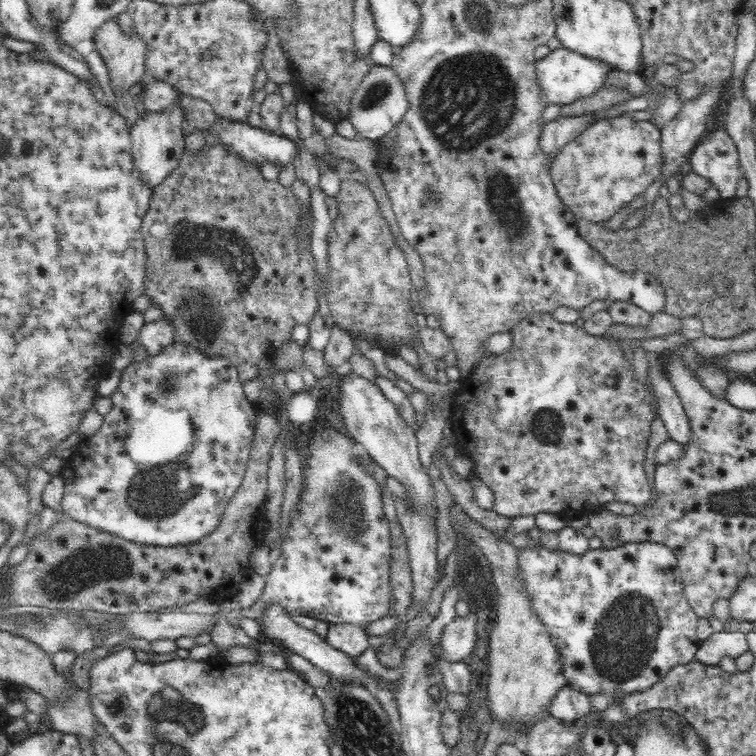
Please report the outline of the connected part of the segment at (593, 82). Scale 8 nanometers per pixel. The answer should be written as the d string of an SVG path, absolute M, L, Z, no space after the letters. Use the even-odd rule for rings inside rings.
M563 46L552 50L544 60L538 62L537 75L542 81L542 87L544 87L548 101L566 105L572 104L575 100L597 94L602 86L606 86L612 70L615 69L617 68L614 68L614 65L606 59L586 55L578 49Z

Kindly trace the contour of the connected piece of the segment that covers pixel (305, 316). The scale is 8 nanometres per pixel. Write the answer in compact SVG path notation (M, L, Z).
M220 142L215 146L204 146L196 152L184 146L177 165L154 186L154 196L150 202L150 210L144 215L141 230L149 249L148 294L155 299L155 305L161 307L164 316L172 319L176 325L176 340L184 339L189 345L196 346L208 354L222 353L234 362L239 372L240 381L254 378L259 370L258 361L261 355L273 356L284 342L290 340L290 332L296 324L309 324L323 304L327 277L319 268L318 260L312 251L315 219L311 203L304 202L294 194L290 186L284 186L278 178L268 179L262 174L258 161L248 159L234 149L232 145Z

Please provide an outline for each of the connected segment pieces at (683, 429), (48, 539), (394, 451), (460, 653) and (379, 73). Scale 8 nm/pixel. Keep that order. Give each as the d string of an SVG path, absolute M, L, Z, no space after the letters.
M654 352L647 354L650 360L650 374L653 376L654 391L656 397L660 401L660 418L663 420L670 437L676 442L688 445L694 440L694 429L692 429L692 421L686 413L686 409L682 404L681 398L667 380L664 367L659 366L658 355Z
M258 411L256 438L254 438L254 446L252 446L252 454L250 454L242 486L238 488L226 506L222 523L212 536L202 538L201 542L196 542L189 548L154 546L126 540L114 533L95 531L88 524L64 517L52 526L47 534L32 541L25 560L9 571L10 604L66 608L66 612L76 610L78 615L73 614L73 616L78 617L83 609L126 616L132 612L138 614L171 610L196 602L200 598L221 601L236 595L240 581L244 578L242 568L248 568L251 565L249 560L252 558L252 552L259 546L264 533L268 462L270 462L270 448L277 436L276 418L266 412Z
M348 370L338 380L339 409L343 416L347 431L351 437L366 448L370 458L382 466L390 479L402 481L412 489L412 497L416 505L427 505L434 499L432 483L428 470L419 457L417 437L421 433L408 424L398 406L382 392L382 388L370 378Z
M469 609L464 616L454 616L444 627L442 634L442 654L447 660L464 661L476 646L478 616Z
M374 61L369 65L369 71L361 78L348 101L345 118L352 124L356 138L369 138L376 142L396 128L405 111L406 103L403 98L403 88L395 78L393 70L389 66L377 65Z

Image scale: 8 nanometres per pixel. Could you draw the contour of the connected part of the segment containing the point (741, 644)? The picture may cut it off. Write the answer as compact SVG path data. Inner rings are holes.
M738 632L712 633L695 652L694 660L707 665L718 665L720 658L728 655L738 658L749 649L747 636Z

